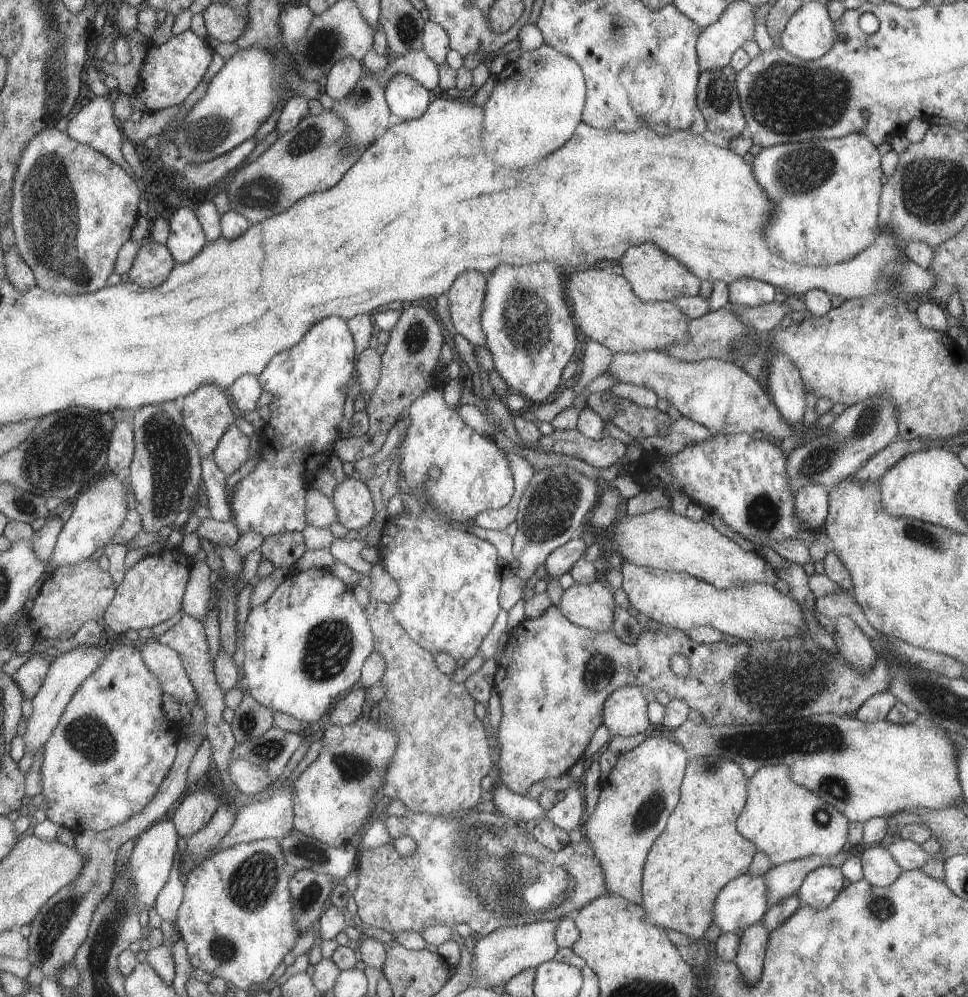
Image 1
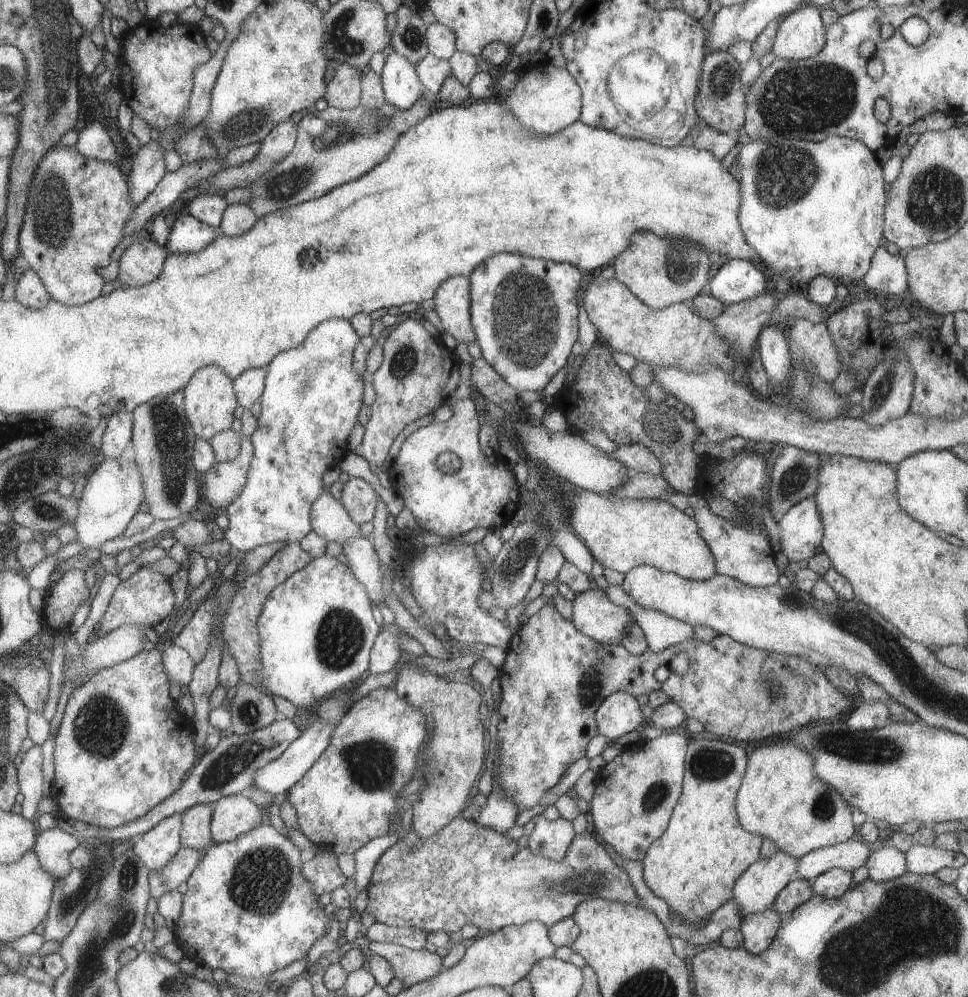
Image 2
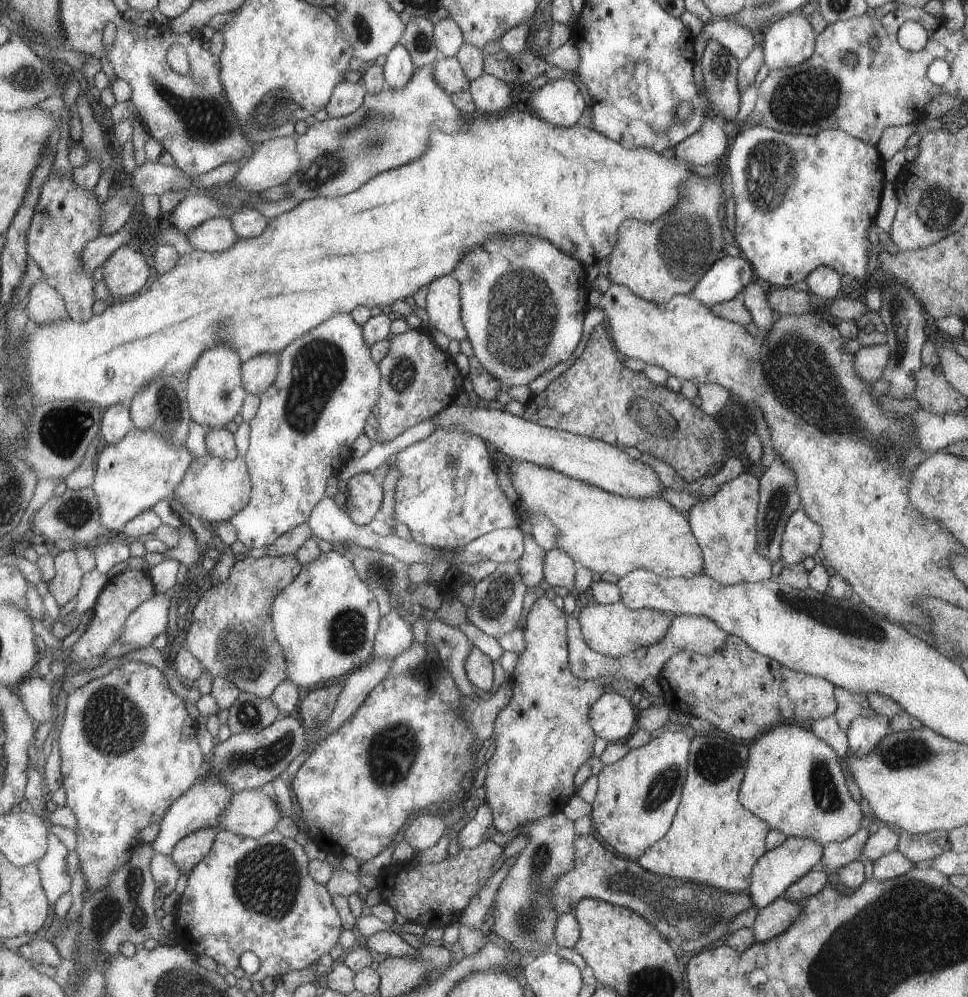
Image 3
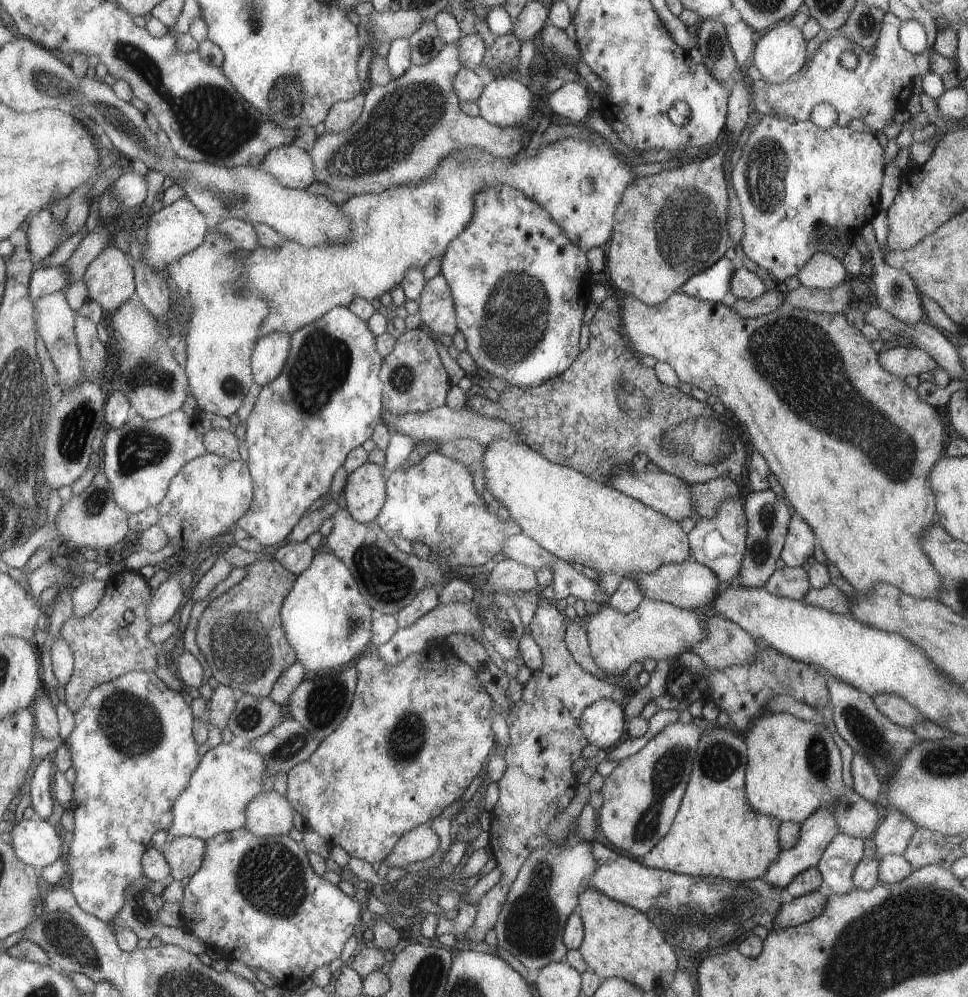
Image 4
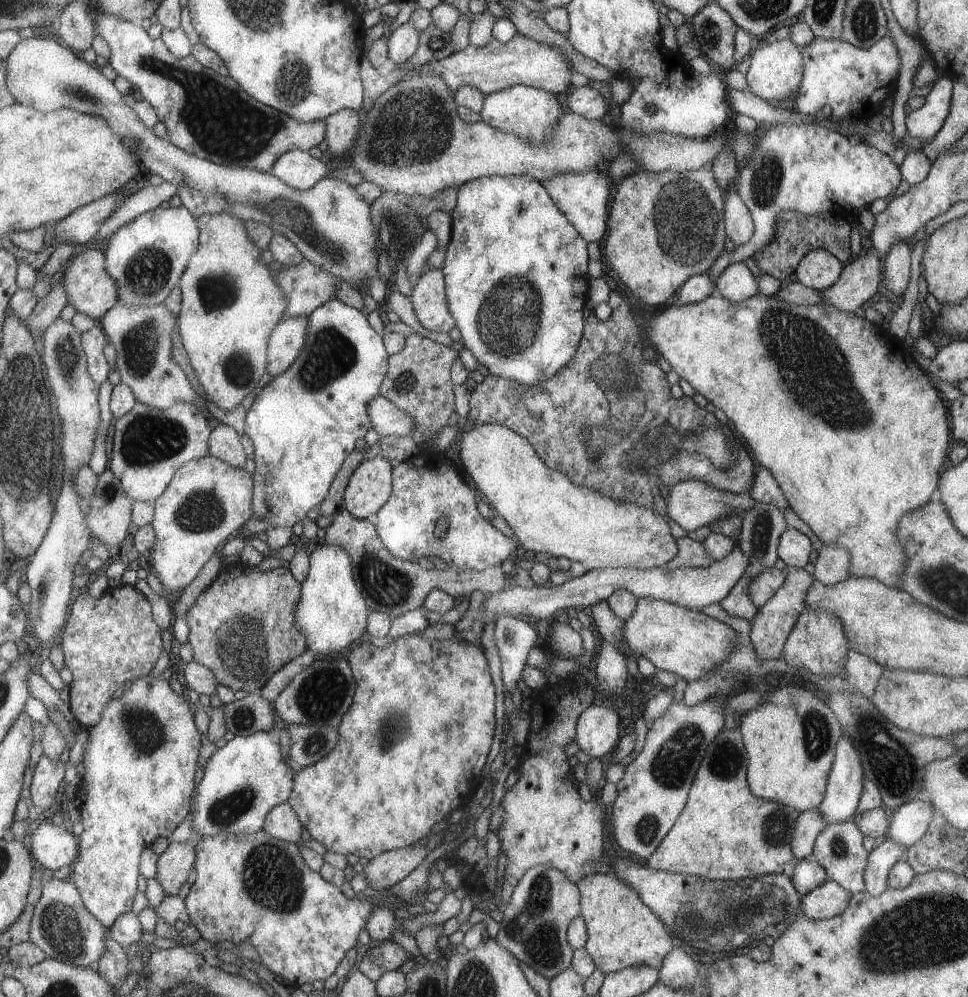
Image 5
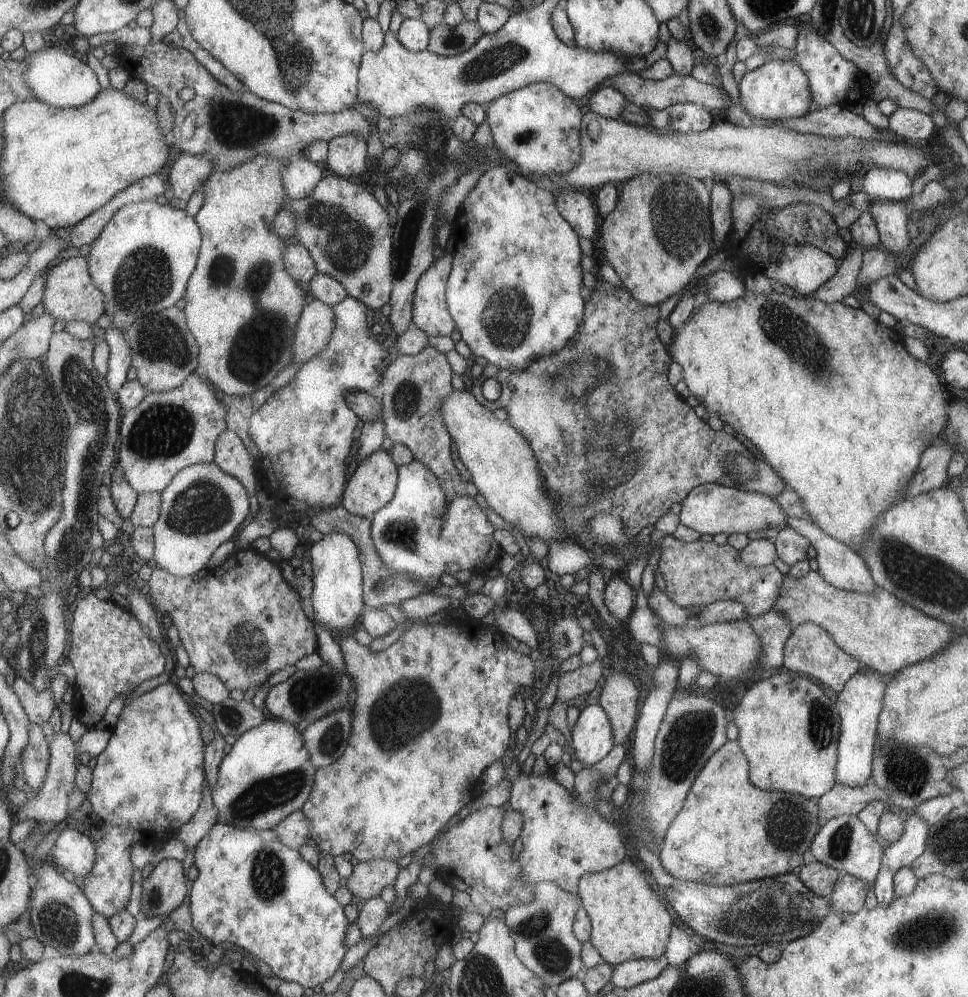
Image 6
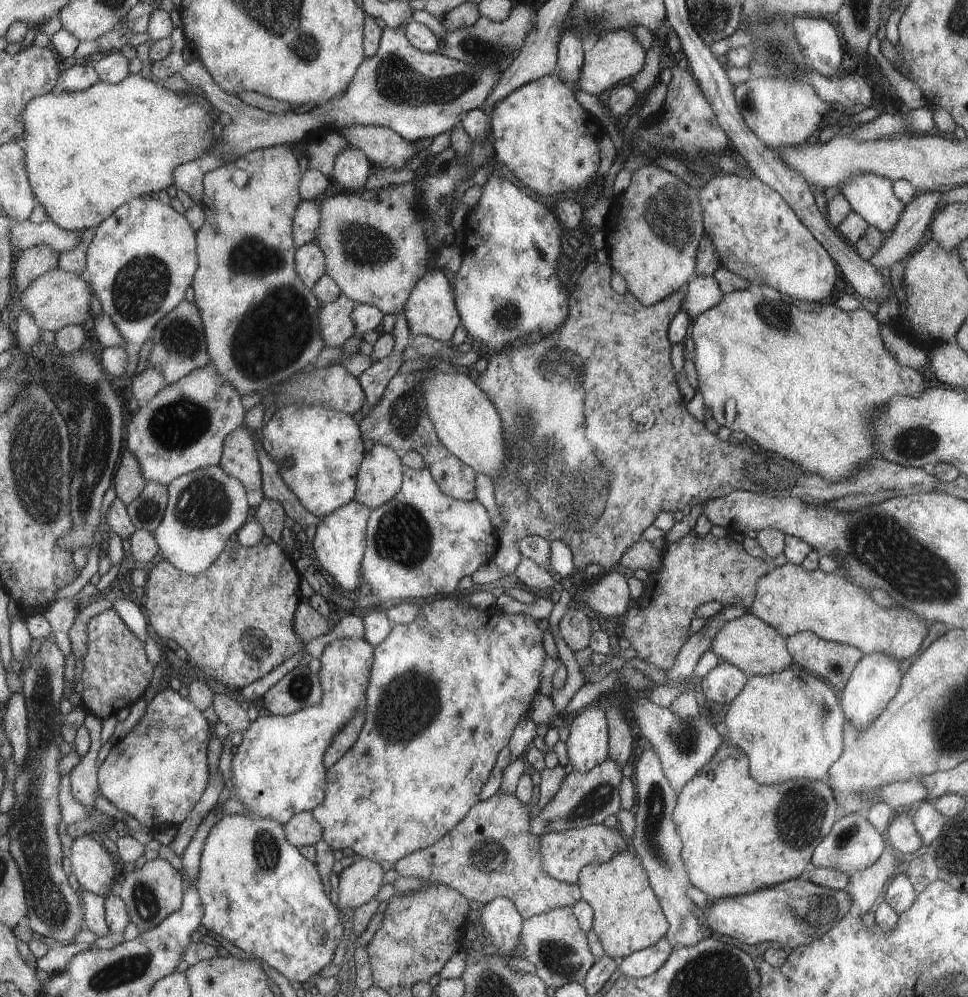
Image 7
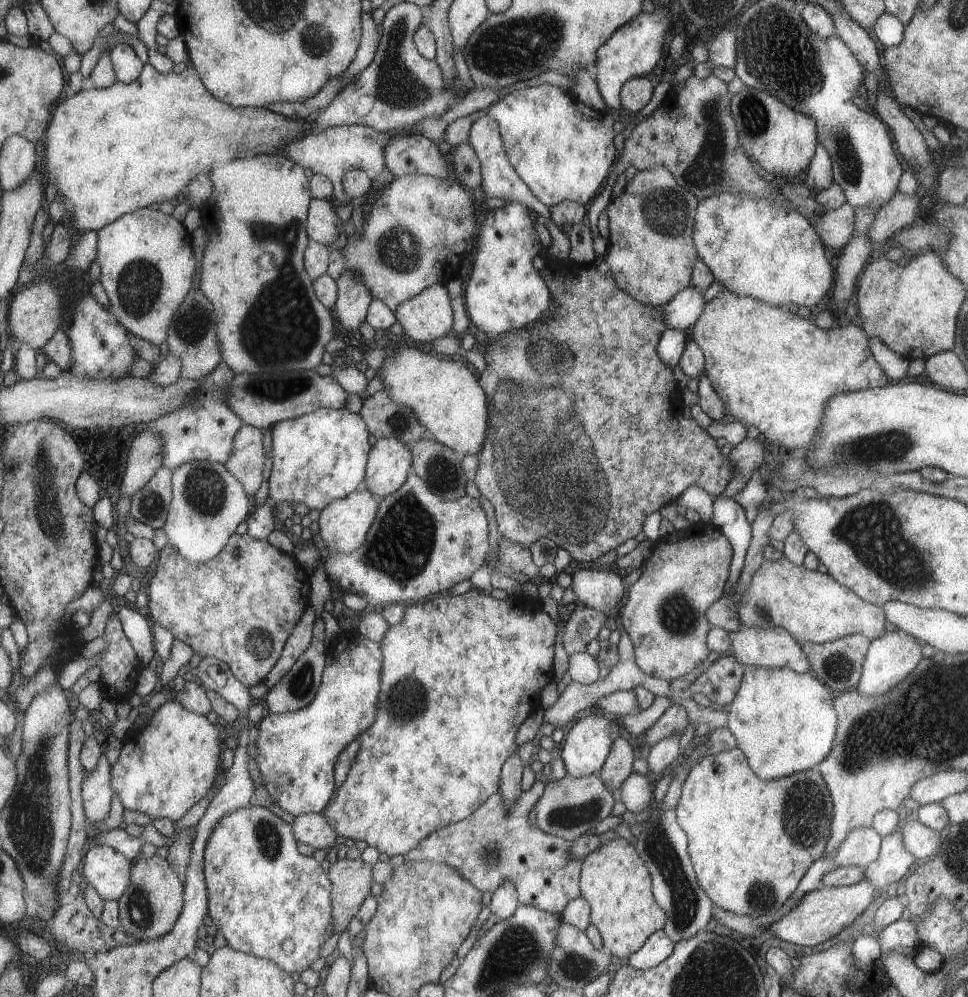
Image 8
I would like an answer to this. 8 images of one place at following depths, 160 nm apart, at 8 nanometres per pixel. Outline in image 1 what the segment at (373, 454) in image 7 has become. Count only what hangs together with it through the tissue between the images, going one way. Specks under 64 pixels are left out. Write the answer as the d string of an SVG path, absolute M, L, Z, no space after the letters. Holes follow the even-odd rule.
M345 478L334 486L330 498L336 510L339 524L347 530L359 530L369 526L373 518L373 502L363 480Z

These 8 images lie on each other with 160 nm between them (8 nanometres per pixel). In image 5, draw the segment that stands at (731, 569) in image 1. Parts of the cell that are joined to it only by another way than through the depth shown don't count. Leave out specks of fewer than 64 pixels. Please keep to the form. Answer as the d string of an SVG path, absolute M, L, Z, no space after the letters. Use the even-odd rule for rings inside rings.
M483 423L469 427L460 438L458 461L479 490L487 510L495 510L514 532L521 553L547 552L558 559L564 556L581 562L587 570L633 567L645 570L663 567L678 552L676 540L671 536L666 516L633 503L618 503L600 492L573 484L563 473L553 470L538 457L534 446L520 434L497 423Z

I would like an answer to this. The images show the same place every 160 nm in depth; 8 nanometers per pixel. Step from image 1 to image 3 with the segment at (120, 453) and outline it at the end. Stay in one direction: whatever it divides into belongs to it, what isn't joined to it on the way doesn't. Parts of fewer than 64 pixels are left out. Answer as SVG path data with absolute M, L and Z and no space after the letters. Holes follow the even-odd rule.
M117 403L106 408L100 434L107 443L119 442L133 428L135 426L129 404Z

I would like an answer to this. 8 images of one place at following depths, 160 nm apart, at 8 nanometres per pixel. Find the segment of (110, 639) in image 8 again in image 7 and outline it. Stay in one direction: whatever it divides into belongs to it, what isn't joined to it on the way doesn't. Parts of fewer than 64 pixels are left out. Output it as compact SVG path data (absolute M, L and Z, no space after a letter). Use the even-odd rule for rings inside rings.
M111 608L98 616L93 616L89 620L87 630L89 630L89 650L87 650L84 670L81 674L81 681L84 685L81 702L93 715L104 720L110 716L116 716L121 708L129 708L142 698L153 668L147 662L145 652L143 652L144 641L127 626L127 622L121 618L117 610Z

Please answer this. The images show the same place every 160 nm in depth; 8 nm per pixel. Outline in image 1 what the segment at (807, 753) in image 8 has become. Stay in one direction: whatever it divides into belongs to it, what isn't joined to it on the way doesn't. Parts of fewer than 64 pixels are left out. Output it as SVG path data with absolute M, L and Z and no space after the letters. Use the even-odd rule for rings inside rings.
M765 765L757 770L746 786L745 806L737 818L737 829L763 851L772 866L811 855L833 857L847 840L847 817L790 778L785 765Z

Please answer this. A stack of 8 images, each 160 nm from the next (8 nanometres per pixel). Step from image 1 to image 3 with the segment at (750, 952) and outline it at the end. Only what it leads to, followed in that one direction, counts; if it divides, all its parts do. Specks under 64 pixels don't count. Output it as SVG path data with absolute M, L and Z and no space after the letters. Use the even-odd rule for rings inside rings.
M777 897L763 909L758 909L750 928L755 942L765 942L783 932L801 913L801 902Z

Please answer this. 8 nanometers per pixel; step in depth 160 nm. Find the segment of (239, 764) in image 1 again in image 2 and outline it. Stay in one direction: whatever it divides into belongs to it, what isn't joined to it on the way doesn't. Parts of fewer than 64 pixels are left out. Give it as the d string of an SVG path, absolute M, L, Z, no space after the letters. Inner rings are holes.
M315 720L305 728L300 735L285 748L285 750L271 762L265 763L263 768L255 771L252 787L257 791L264 791L273 794L286 794L308 770L309 767L321 756L321 753L328 747L329 739L337 721Z

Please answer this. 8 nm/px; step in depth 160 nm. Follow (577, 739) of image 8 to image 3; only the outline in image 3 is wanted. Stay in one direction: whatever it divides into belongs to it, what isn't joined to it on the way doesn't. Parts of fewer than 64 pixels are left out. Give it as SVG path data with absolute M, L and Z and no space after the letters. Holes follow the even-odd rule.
M613 691L603 693L590 706L589 723L594 735L607 743L625 738L635 722L635 712L631 704Z

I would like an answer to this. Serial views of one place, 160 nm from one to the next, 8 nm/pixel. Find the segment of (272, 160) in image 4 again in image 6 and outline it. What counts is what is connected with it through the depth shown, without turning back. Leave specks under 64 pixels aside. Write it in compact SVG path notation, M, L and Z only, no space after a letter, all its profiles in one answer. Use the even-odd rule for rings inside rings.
M297 155L282 166L281 178L282 188L289 198L303 199L321 179L321 170L317 164Z

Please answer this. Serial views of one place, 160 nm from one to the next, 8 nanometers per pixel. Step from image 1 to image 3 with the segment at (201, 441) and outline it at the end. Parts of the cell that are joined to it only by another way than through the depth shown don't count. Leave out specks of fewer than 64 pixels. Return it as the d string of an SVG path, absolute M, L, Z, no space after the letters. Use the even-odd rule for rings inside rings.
M225 344L213 346L213 350L207 350L203 358L199 358L199 366L195 370L189 368L185 386L186 401L189 403L190 420L205 428L223 427L237 412L240 412L245 390L240 379L242 360Z

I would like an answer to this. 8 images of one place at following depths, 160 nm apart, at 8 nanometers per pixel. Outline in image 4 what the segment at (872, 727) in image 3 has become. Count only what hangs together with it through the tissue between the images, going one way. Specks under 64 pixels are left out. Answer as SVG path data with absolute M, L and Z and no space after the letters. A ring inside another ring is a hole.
M853 753L850 763L852 790L861 798L873 804L878 804L882 796L881 786L875 778L874 768L859 753Z

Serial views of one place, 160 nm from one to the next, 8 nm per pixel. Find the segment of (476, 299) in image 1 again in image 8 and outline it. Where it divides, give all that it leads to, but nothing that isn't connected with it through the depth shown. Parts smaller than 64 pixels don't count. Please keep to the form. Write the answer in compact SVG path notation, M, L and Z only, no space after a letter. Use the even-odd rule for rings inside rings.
M435 282L394 312L402 332L418 342L431 342L451 328L451 304L445 284Z

